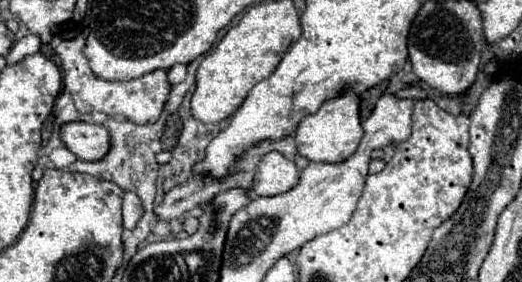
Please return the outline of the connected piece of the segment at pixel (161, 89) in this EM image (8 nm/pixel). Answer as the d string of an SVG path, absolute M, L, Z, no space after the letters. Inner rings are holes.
M76 30L76 32L66 34L66 40L64 40L64 32L62 32L62 34L56 34L54 40L50 42L54 52L60 56L62 82L64 82L64 88L68 88L68 92L72 94L72 100L74 100L74 106L78 108L78 112L94 114L94 110L96 110L96 112L104 112L108 116L126 116L134 124L156 122L162 114L162 108L164 108L168 92L170 92L166 72L164 70L154 70L150 74L144 74L136 80L126 80L126 82L102 80L102 78L98 78L90 72L88 60L82 54L86 34L88 34L88 30ZM66 58L68 58L68 66L66 66Z

